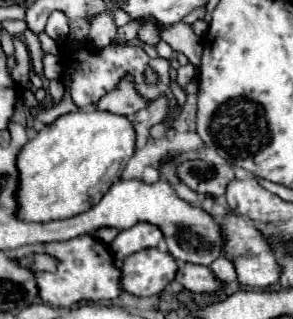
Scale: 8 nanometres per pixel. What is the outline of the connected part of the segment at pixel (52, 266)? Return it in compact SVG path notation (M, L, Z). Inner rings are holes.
M30 251L24 257L18 257L16 261L18 261L20 267L24 267L24 269L28 269L32 273L56 271L56 267L58 267L58 259L48 255L46 251Z

